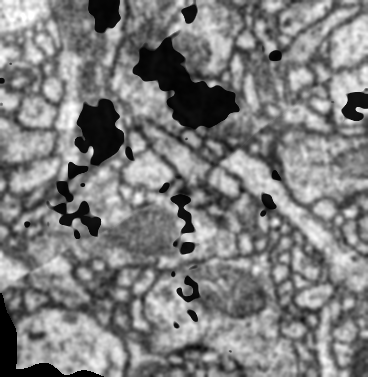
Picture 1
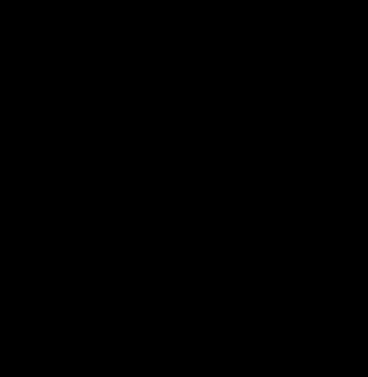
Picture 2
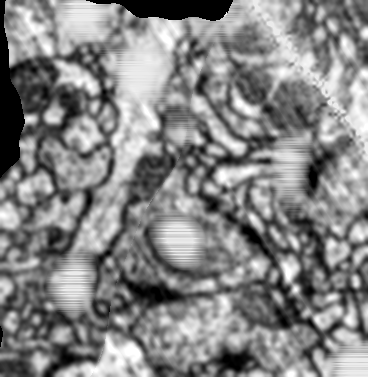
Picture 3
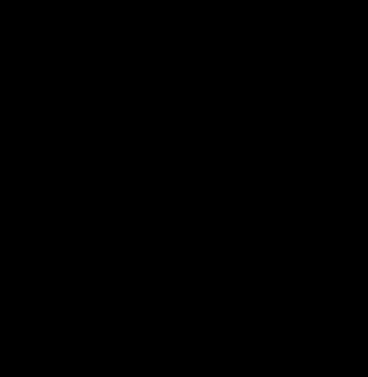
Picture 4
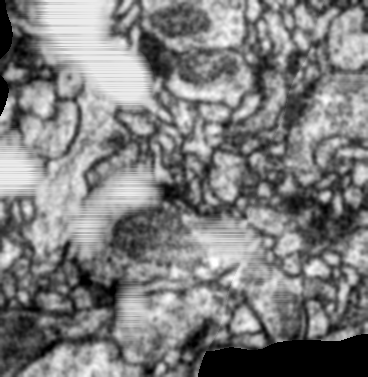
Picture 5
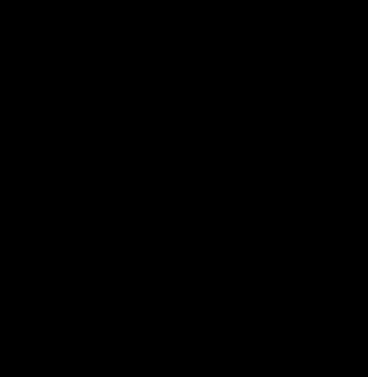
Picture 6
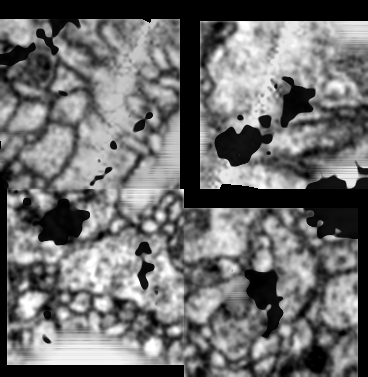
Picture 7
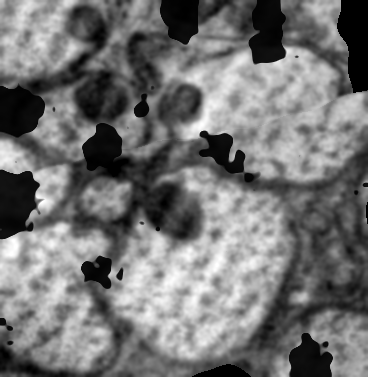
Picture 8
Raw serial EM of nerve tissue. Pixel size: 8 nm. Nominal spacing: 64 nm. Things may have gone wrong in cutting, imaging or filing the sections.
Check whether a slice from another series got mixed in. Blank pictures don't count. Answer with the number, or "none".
8

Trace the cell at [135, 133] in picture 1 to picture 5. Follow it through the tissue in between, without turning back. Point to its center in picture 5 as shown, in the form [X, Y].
[139, 125]

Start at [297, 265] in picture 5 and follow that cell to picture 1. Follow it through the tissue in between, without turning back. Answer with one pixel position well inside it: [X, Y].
[310, 299]

